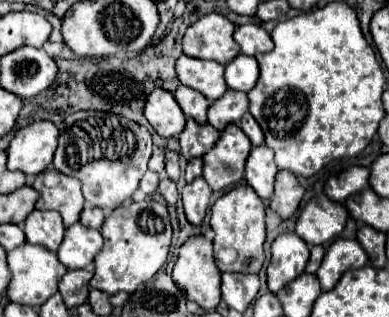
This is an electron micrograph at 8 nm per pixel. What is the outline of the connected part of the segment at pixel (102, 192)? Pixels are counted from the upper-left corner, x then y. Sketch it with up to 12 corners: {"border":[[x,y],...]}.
{"border":[[118,114],[64,120],[54,168],[98,208],[122,206],[152,154]]}

